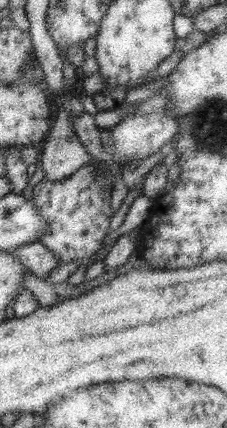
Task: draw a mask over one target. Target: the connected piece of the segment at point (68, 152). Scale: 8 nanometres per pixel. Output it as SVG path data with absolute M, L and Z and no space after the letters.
M65 108L58 114L58 118L52 124L49 133L45 136L43 146L40 148L40 158L38 163L43 167L45 179L49 181L61 181L80 170L84 165L92 164L96 161L80 142L78 136L73 131L73 126L66 114Z

